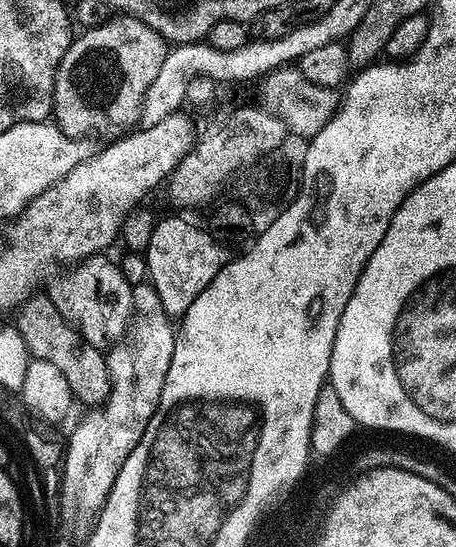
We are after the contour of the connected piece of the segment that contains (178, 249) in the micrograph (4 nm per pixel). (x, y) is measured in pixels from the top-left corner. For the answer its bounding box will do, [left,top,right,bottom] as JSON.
[144,216,228,318]

